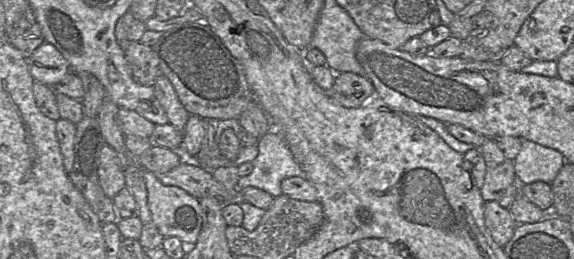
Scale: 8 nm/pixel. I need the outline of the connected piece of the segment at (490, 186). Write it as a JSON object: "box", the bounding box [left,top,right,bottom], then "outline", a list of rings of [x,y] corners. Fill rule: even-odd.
{"box":[478,139,519,209],"outline":[[[486,139],[478,149],[486,163],[482,198],[485,202],[495,201],[509,209],[519,195],[515,185],[514,161],[505,157],[495,139]]]}

